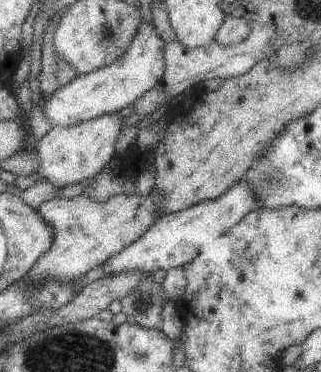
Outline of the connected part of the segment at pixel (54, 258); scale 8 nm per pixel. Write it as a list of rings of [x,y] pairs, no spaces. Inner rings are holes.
[[[151,190],[145,196],[139,193],[115,194],[99,201],[83,193],[73,198],[47,200],[35,208],[42,218],[54,227],[54,238],[48,252],[20,280],[24,286],[36,286],[41,279],[59,278],[64,282],[79,279],[97,265],[105,264],[123,248],[138,240],[161,216],[160,204],[164,197],[159,190]]]

